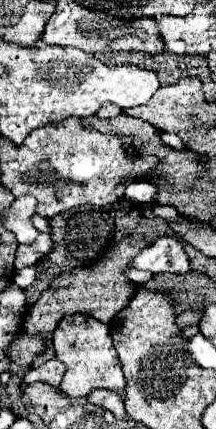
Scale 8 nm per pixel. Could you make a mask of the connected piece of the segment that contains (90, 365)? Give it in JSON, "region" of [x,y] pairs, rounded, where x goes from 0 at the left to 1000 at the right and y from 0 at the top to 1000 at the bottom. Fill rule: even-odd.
{"region":[[[352,730],[269,753],[241,800],[250,800],[259,837],[278,837],[306,851],[306,869],[278,893],[278,907],[315,925],[398,925],[435,907],[546,911],[574,925],[583,883],[565,869],[546,823],[519,804],[509,758],[454,753],[435,739],[417,739],[398,730]]]}

